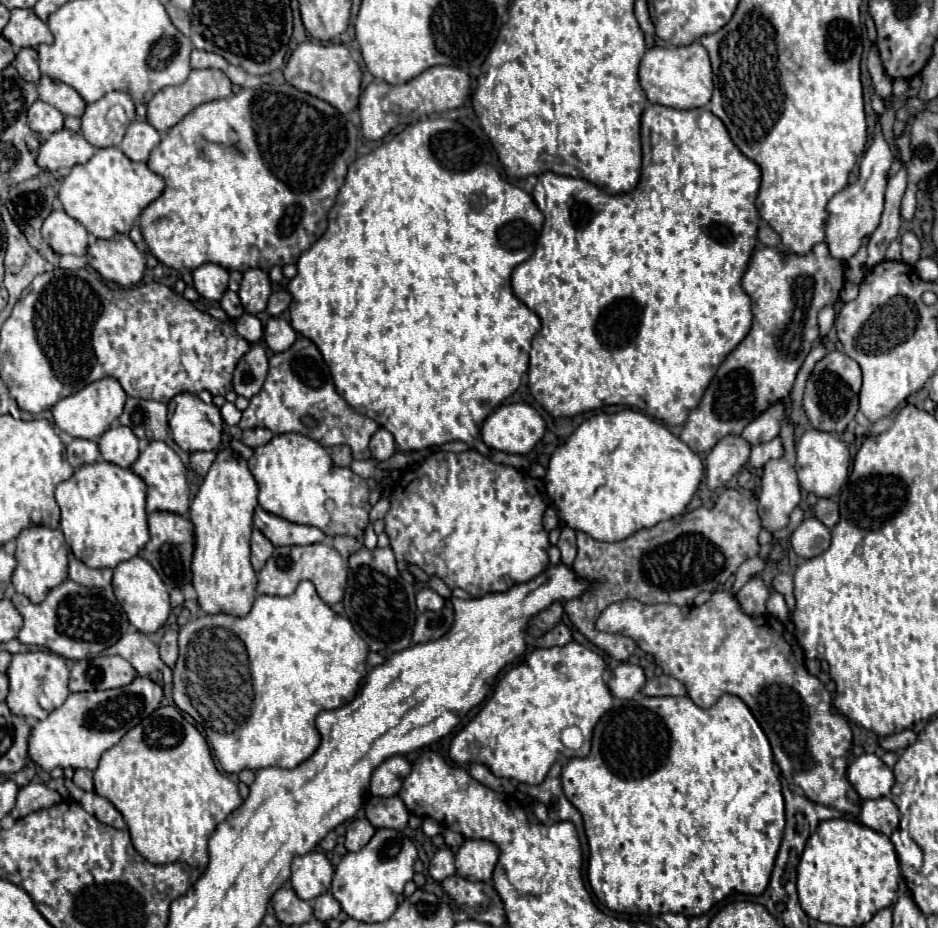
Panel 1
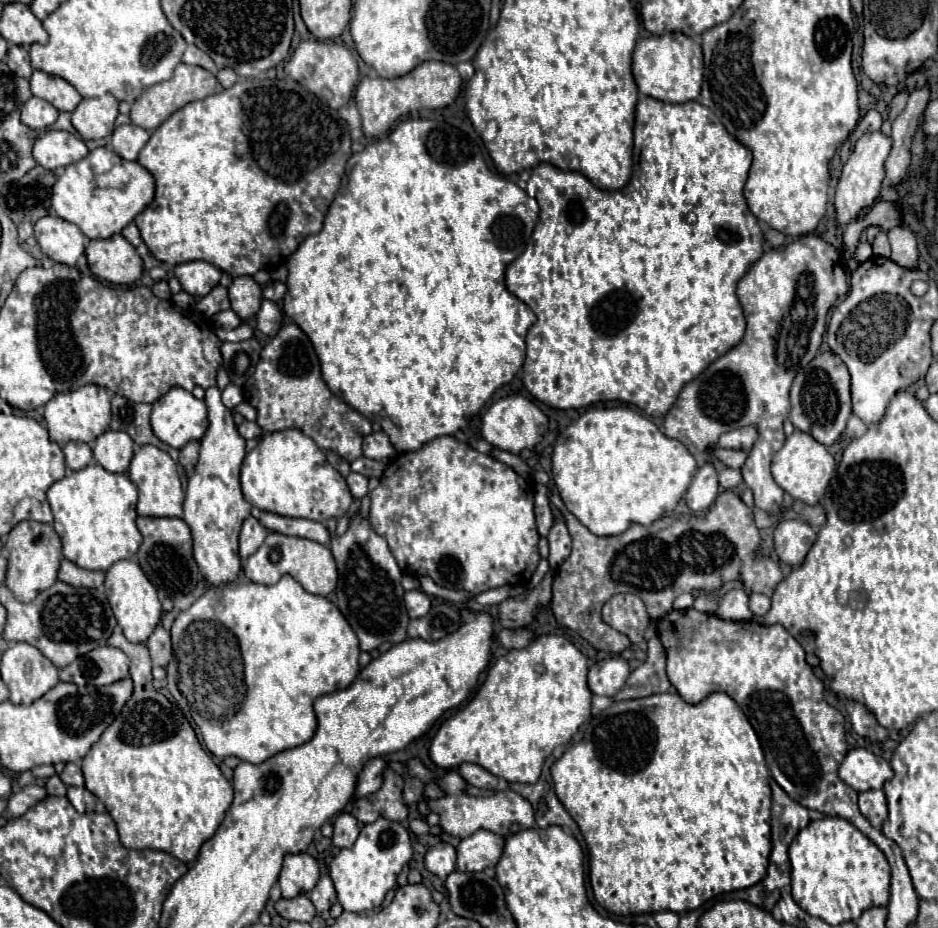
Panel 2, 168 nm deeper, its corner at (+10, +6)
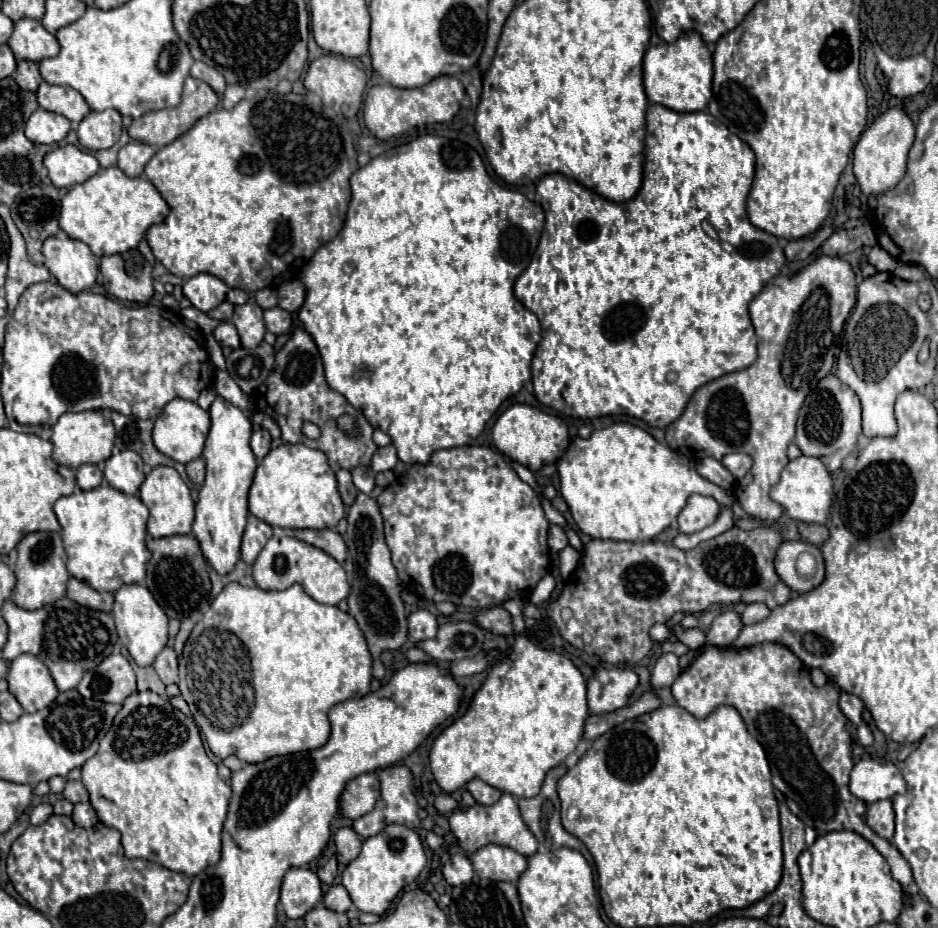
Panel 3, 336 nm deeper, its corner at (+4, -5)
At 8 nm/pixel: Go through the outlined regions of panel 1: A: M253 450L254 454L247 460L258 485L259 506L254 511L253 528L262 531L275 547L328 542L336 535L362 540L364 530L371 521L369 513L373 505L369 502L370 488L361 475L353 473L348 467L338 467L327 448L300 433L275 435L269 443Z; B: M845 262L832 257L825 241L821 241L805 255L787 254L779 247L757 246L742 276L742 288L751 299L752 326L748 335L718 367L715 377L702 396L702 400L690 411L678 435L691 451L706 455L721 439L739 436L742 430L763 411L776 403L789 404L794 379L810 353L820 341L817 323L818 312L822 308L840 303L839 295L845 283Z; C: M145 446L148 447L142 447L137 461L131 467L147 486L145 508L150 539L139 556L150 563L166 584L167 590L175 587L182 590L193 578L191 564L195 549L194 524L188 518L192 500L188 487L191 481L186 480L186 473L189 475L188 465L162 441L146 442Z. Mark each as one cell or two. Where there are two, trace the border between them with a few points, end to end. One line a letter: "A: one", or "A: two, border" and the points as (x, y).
A: two, border (259, 507), (287, 520), (315, 526), (328, 540)
B: one
C: two, border (147, 514), (156, 510), (164, 510), (187, 517)

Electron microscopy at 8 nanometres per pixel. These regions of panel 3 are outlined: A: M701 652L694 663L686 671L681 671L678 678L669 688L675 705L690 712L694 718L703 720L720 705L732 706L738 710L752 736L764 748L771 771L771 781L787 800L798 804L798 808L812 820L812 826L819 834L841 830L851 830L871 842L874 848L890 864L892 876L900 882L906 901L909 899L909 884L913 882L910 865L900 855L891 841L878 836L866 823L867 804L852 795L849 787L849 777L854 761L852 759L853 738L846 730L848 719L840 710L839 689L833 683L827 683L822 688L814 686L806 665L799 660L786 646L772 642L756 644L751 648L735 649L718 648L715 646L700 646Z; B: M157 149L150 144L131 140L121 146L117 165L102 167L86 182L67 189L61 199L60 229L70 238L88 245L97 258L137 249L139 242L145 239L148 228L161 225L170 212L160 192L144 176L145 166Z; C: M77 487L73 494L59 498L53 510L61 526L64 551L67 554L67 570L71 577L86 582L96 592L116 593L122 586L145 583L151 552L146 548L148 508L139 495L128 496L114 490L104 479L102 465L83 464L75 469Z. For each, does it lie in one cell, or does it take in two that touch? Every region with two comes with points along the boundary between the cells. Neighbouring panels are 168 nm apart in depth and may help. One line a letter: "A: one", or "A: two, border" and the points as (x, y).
A: one
B: two, border (116, 165), (127, 175), (143, 176)
C: two, border (104, 482), (89, 490), (77, 487)

